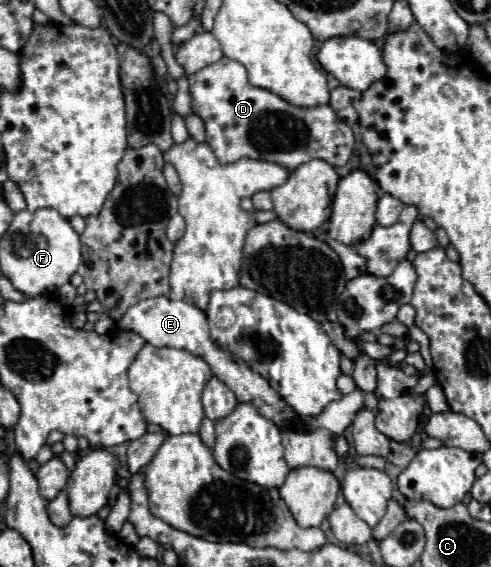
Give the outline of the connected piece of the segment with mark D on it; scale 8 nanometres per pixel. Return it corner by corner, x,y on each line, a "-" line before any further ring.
223,57
221,61
207,65
205,69
199,69
189,77
189,95
191,95
191,109
197,113
207,131
207,145
213,149
215,157
223,163
229,165
239,159
263,159
263,161
275,161
283,167
297,169
303,163
309,163
313,159
323,159
333,167
343,167
355,147
355,137
349,125
341,121
329,105
321,107
293,107
287,101
283,101
279,95
259,89
247,83
247,71
241,63

